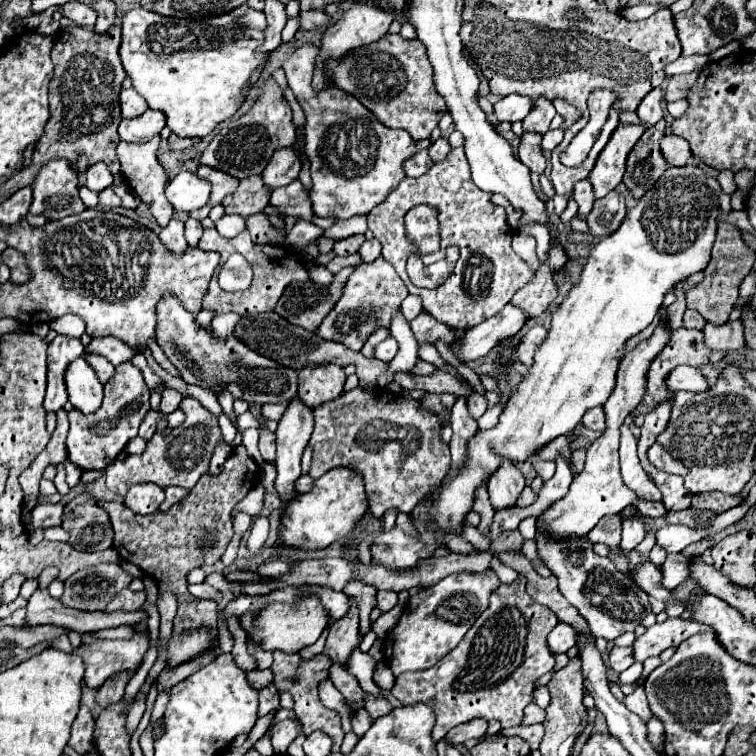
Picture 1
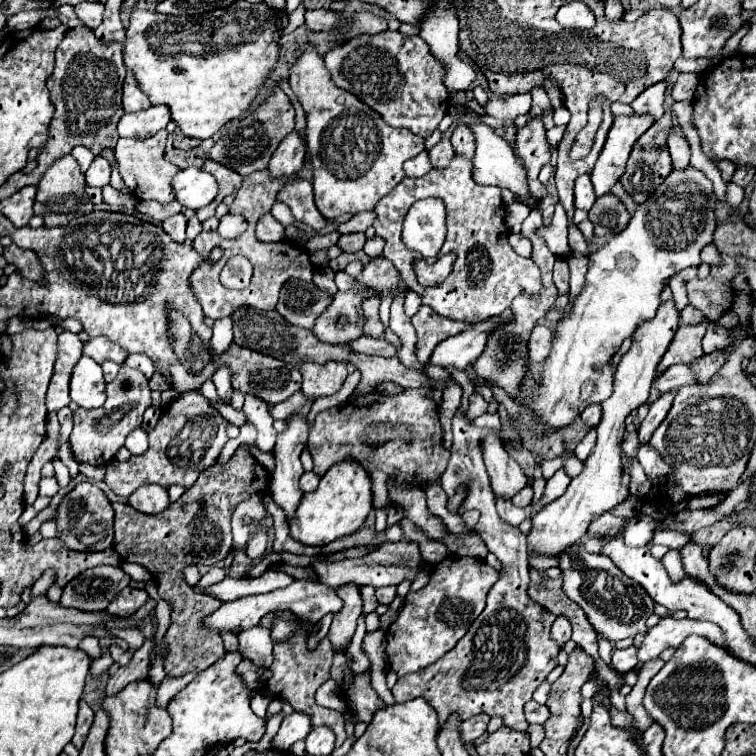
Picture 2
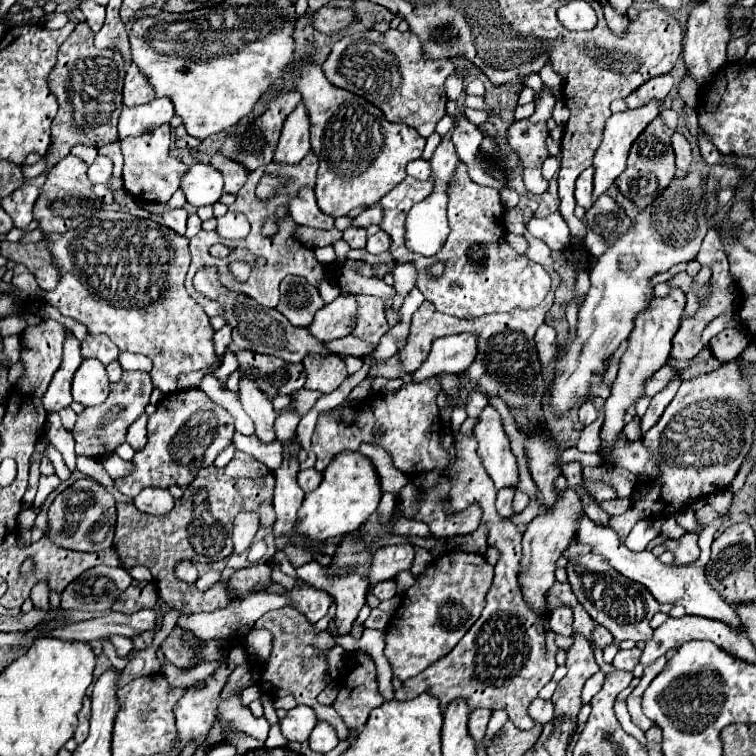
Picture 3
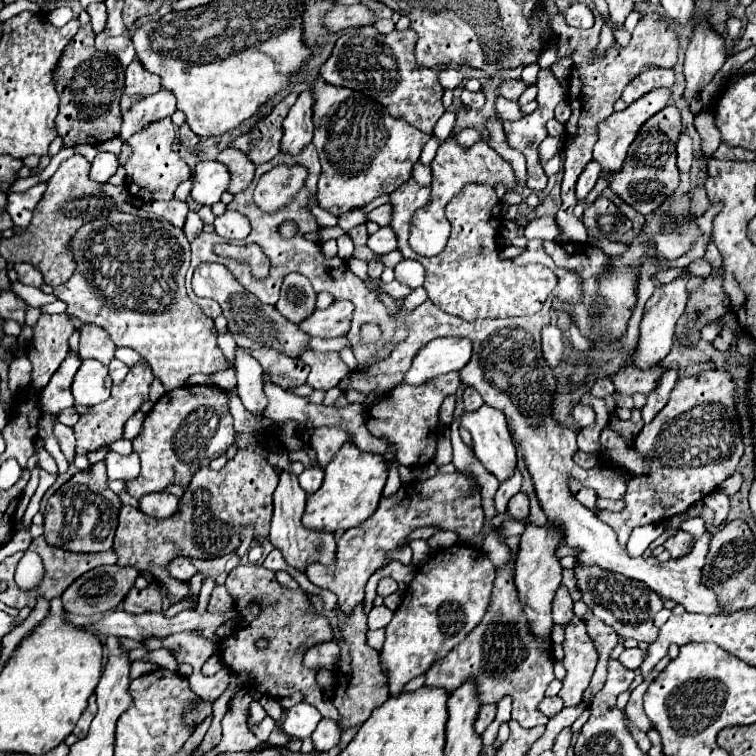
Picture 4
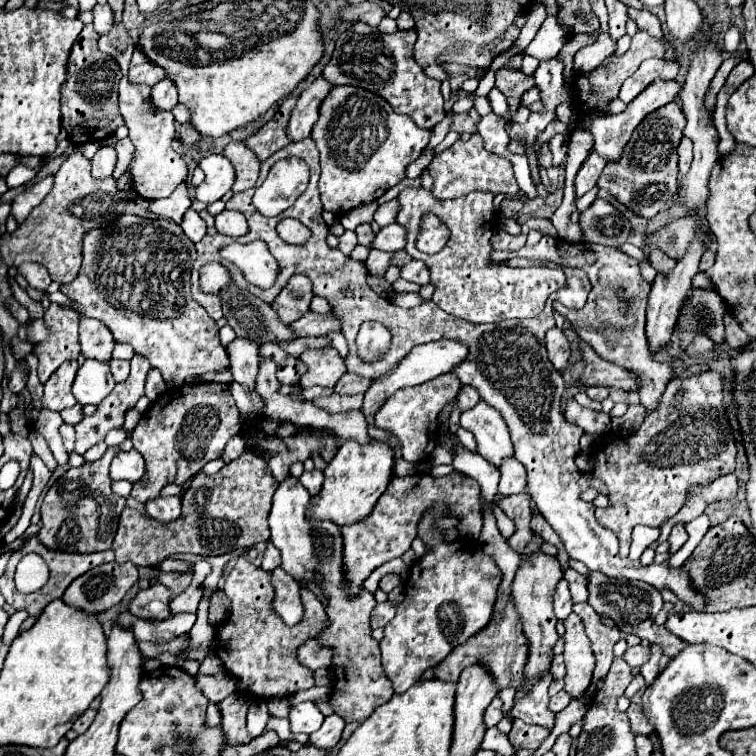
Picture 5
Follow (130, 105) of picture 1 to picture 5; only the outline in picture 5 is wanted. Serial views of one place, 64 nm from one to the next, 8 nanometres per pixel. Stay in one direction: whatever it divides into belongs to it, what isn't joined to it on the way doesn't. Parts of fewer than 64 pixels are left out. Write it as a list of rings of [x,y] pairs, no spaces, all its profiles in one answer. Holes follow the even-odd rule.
[[[134,50],[132,62],[130,62],[130,70],[128,70],[128,80],[132,84],[144,84],[144,86],[154,86],[164,78],[164,70],[156,70],[156,66],[148,66],[146,62],[148,58],[144,58],[144,54],[140,54],[140,50]]]

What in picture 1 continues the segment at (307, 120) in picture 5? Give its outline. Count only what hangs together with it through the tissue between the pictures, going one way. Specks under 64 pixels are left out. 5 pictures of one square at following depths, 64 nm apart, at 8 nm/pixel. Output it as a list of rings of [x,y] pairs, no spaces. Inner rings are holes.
[[[292,148],[278,150],[262,172],[264,186],[270,190],[280,188],[280,186],[288,186],[292,180],[298,178],[300,168],[302,168],[300,158],[296,156],[296,152]]]

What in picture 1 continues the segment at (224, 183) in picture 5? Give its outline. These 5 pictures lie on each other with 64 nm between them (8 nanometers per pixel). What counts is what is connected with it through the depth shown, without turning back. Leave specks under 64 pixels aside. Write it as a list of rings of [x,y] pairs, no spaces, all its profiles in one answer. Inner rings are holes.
[[[180,172],[166,186],[166,198],[178,212],[190,212],[202,208],[208,202],[210,186],[208,182],[196,178],[192,172]]]

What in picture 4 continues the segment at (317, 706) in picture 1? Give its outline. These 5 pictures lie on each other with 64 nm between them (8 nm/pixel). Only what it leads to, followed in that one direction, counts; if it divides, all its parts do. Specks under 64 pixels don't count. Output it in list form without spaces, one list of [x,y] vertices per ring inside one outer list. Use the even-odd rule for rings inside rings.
[[[260,562],[258,564],[246,564],[234,568],[228,578],[226,578],[226,588],[236,598],[236,608],[244,608],[246,604],[252,602],[252,598],[262,600],[262,612],[260,616],[246,628],[234,632],[230,638],[222,642],[222,660],[232,672],[246,670],[254,688],[262,694],[292,694],[292,692],[302,692],[304,700],[318,708],[322,718],[330,718],[334,722],[340,720],[338,710],[322,700],[322,688],[316,682],[318,668],[306,668],[302,664],[304,652],[316,644],[330,642],[332,630],[328,624],[328,618],[316,616],[312,604],[308,602],[308,596],[302,588],[298,590],[288,590],[280,586],[274,578],[274,572],[264,568]],[[258,638],[268,640],[268,648],[258,650],[256,640]]]

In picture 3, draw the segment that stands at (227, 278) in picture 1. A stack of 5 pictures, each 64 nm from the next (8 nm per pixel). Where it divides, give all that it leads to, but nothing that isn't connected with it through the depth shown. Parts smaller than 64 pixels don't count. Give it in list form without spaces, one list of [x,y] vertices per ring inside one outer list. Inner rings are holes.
[[[232,260],[230,262],[230,272],[232,272],[232,276],[238,280],[238,282],[246,282],[248,280],[248,276],[250,276],[250,264],[248,262],[244,262],[244,260]]]

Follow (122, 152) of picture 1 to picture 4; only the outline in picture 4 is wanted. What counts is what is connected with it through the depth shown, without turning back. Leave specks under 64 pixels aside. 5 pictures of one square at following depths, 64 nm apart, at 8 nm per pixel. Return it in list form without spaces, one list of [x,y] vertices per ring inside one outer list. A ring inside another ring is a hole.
[[[160,120],[152,126],[146,126],[142,132],[130,136],[126,144],[132,148],[132,154],[128,156],[124,168],[126,168],[126,186],[128,192],[142,200],[170,200],[176,186],[190,178],[192,170],[188,164],[172,152],[172,142],[176,138],[176,130],[172,120]]]

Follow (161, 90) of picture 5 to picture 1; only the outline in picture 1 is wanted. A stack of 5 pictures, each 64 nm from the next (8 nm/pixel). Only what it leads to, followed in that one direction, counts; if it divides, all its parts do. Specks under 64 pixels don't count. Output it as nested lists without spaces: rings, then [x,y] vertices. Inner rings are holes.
[[[146,110],[136,118],[122,120],[118,132],[120,140],[124,142],[148,142],[156,134],[160,134],[162,128],[164,128],[164,114],[160,114],[158,110]]]

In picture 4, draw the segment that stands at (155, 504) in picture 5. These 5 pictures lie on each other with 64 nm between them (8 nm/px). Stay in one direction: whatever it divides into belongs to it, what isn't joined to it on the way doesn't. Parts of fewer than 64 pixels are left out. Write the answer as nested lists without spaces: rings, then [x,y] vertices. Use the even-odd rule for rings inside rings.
[[[150,492],[138,500],[138,508],[154,518],[168,518],[178,510],[178,498],[168,492]]]

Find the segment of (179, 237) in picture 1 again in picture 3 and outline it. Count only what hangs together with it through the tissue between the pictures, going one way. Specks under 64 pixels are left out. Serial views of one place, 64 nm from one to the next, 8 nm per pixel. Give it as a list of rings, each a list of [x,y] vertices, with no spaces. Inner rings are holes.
[[[178,208],[178,210],[170,210],[170,212],[164,212],[162,216],[162,222],[164,226],[168,226],[170,230],[174,230],[176,234],[184,234],[186,232],[186,210],[184,208]]]

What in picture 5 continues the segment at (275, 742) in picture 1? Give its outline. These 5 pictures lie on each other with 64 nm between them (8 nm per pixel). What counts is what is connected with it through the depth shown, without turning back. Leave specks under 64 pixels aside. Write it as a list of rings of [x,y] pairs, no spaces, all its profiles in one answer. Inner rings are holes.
[[[302,702],[290,708],[290,730],[292,732],[302,732],[302,734],[312,734],[314,730],[320,728],[320,722],[324,720],[322,712],[314,702]]]

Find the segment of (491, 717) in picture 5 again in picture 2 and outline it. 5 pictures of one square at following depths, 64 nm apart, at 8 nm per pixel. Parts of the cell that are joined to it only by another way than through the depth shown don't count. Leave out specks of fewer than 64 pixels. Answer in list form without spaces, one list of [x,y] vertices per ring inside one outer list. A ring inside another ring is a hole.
[[[478,714],[476,718],[470,718],[468,722],[462,722],[460,728],[458,728],[462,742],[472,742],[472,740],[480,738],[486,732],[488,722],[490,722],[490,718],[486,714],[482,714],[482,716]]]

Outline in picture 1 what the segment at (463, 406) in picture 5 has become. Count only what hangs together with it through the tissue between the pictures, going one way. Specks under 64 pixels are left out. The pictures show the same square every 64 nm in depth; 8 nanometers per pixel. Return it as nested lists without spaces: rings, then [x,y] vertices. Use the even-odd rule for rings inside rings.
[[[472,394],[470,398],[468,398],[468,412],[470,412],[470,416],[472,418],[480,418],[484,412],[486,412],[486,398],[482,396],[482,394]]]

